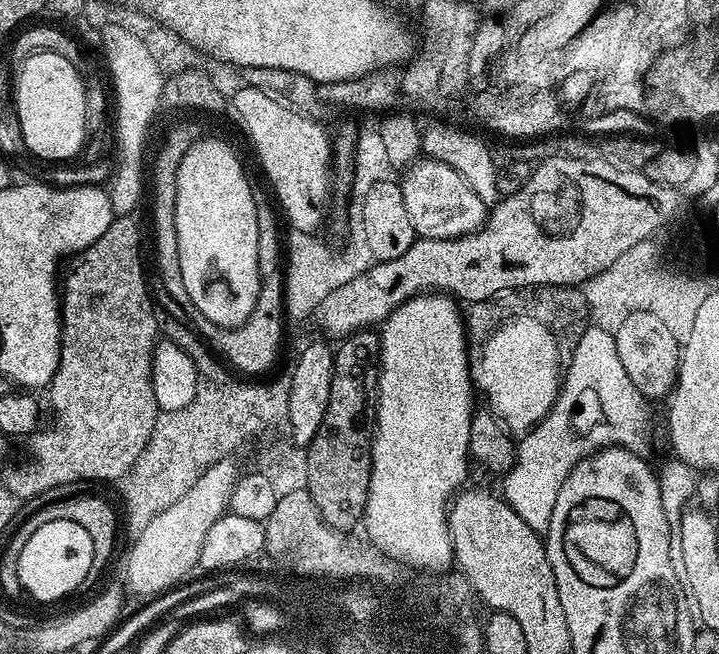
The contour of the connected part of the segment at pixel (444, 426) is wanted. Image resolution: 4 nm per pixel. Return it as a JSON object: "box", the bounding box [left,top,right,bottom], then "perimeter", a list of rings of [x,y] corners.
{"box":[362,290,474,574],"perimeter":[[[429,290],[423,294],[417,294],[411,296],[409,300],[406,301],[402,306],[398,306],[388,315],[387,320],[384,321],[382,327],[379,329],[378,335],[380,337],[380,365],[379,365],[379,376],[377,378],[377,398],[376,398],[376,425],[375,425],[375,436],[372,440],[372,469],[370,470],[370,482],[369,482],[369,496],[366,498],[366,506],[364,510],[364,515],[362,519],[362,528],[365,528],[367,539],[372,542],[372,544],[380,550],[384,551],[386,555],[389,555],[392,559],[397,559],[398,562],[404,562],[411,568],[416,568],[421,570],[425,574],[440,574],[436,572],[444,572],[449,567],[450,569],[454,564],[454,553],[452,550],[452,535],[448,529],[448,509],[456,495],[457,492],[461,491],[465,487],[466,481],[464,479],[468,476],[468,464],[470,465],[470,453],[468,447],[470,446],[470,426],[472,425],[472,414],[474,411],[474,405],[472,405],[472,392],[474,393],[474,385],[472,382],[472,377],[470,375],[470,363],[468,360],[468,342],[466,339],[466,320],[462,315],[462,310],[460,314],[461,305],[457,303],[453,297],[447,294],[441,294],[435,290]]]}

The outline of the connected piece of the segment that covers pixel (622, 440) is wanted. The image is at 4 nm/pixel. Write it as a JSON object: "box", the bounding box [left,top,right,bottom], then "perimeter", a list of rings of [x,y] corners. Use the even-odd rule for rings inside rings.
{"box":[502,326,648,533],"perimeter":[[[589,326],[571,351],[562,376],[559,396],[552,408],[531,431],[519,437],[516,465],[503,477],[502,499],[530,530],[547,533],[550,514],[558,502],[562,482],[578,462],[602,448],[628,448],[643,453],[648,444],[648,408],[646,399],[626,374],[618,358],[615,335]]]}

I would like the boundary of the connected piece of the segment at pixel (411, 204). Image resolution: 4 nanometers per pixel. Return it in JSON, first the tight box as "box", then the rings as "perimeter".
{"box":[399,158,489,240],"perimeter":[[[420,158],[403,176],[399,186],[402,198],[406,198],[406,210],[410,213],[410,222],[414,222],[417,237],[455,240],[457,236],[465,236],[484,227],[489,209],[484,200],[470,190],[470,182],[466,182],[466,178],[462,178],[462,174],[449,164]]]}

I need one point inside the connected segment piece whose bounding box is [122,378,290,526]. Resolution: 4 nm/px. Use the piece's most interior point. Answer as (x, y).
(185, 443)

